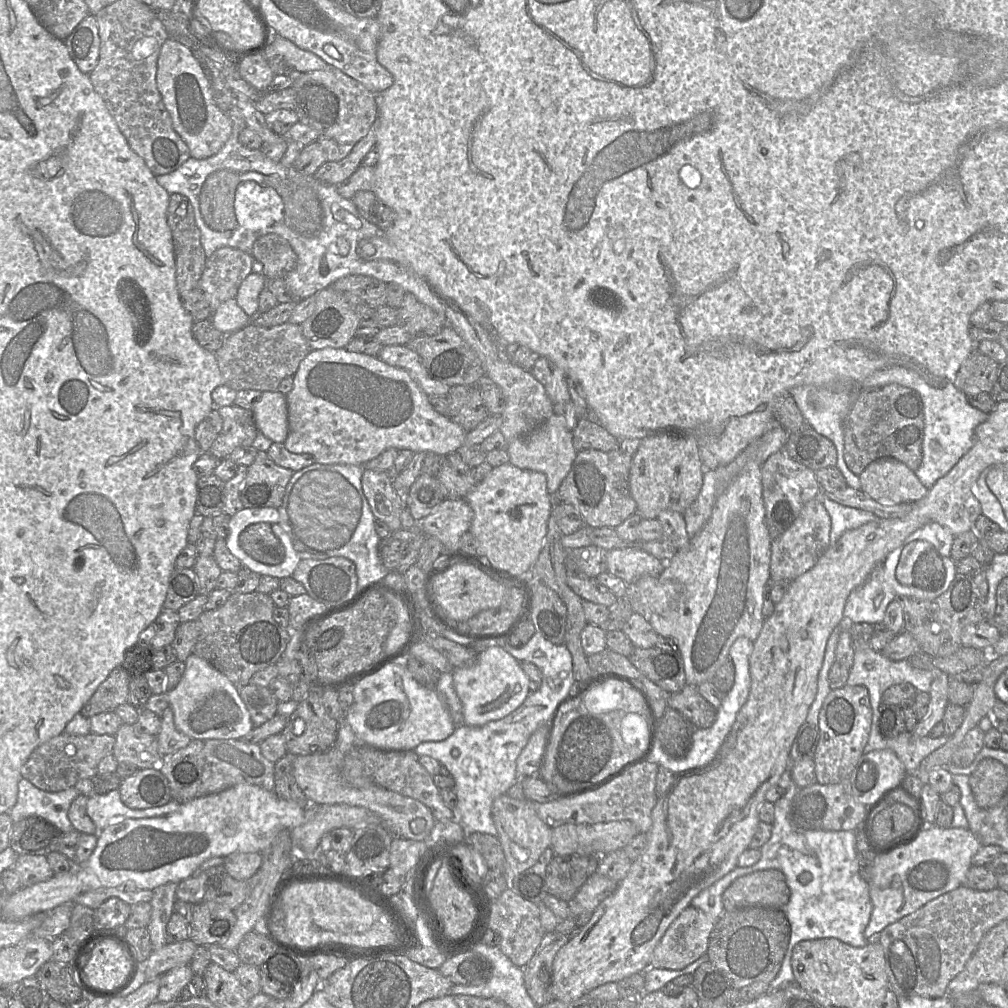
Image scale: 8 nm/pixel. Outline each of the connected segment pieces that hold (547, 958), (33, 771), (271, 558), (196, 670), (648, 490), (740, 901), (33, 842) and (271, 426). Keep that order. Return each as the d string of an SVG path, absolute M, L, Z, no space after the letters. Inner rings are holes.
M556 931L546 933L534 955L523 968L526 990L538 1007L553 1000L551 991L553 961L558 951L571 938Z
M63 732L32 752L21 768L21 776L35 787L48 792L59 792L74 787L78 781L92 779L97 775L99 762L113 753L114 744L115 735L69 735Z
M258 522L247 526L239 535L240 548L254 560L277 565L285 559L285 548L272 531L272 524Z
M190 654L185 671L177 686L167 693L174 724L191 739L240 739L253 728L250 713L239 695L238 688L203 658Z
M662 432L641 439L629 473L629 491L637 505L636 513L643 519L657 519L665 509L684 514L698 497L703 478L704 467L695 436Z
M775 868L740 876L722 894L725 911L745 907L783 909L789 899L790 888L786 876Z
M27 817L13 823L9 846L18 855L43 855L59 850L64 833L39 817Z
M279 391L262 392L251 411L259 432L272 442L285 442L288 436L288 410L284 394Z

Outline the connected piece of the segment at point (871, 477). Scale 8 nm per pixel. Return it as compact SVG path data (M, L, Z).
M894 458L870 463L859 478L861 490L880 503L913 503L928 493L914 471Z

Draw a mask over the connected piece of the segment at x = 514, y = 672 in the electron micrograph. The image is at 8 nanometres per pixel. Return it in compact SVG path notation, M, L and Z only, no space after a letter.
M494 646L478 654L475 663L469 667L454 668L453 685L461 701L463 721L468 726L481 726L489 721L499 720L517 709L529 694L529 679L520 662L501 646Z

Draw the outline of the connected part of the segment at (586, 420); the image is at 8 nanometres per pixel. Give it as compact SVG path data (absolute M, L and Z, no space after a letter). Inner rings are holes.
M589 416L579 418L573 430L573 445L577 452L585 449L608 452L619 447L619 440Z

